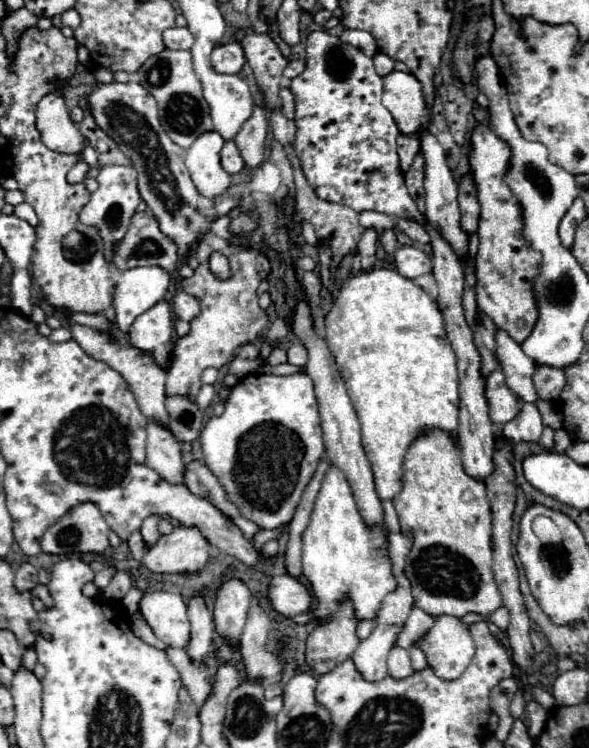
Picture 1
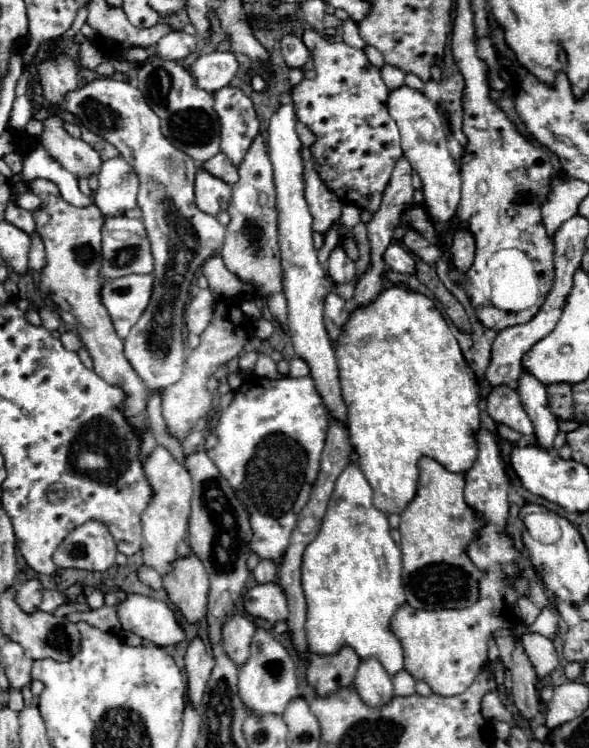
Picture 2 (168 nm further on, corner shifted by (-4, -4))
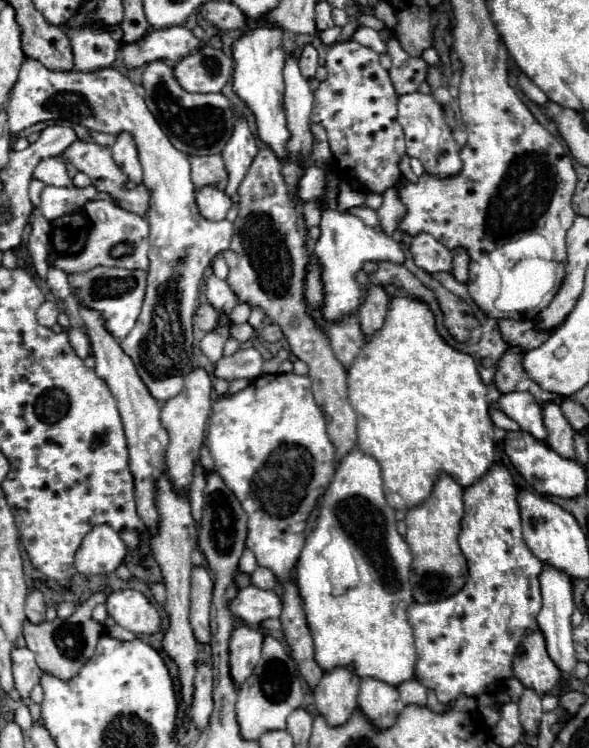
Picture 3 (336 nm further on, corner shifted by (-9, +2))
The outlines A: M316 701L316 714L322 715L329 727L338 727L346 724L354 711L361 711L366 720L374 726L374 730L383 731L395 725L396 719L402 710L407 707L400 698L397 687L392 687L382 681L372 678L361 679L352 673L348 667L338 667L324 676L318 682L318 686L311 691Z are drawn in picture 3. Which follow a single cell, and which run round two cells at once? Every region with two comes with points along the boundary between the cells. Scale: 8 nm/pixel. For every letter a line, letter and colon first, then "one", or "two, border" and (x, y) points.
A: two, border (361, 680), (356, 697), (359, 709)

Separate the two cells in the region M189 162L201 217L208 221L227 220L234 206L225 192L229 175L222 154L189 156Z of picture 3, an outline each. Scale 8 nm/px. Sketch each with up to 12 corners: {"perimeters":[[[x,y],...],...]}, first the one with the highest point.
{"perimeters":[[[222,154],[189,156],[195,192],[225,190],[229,175]],[[206,186],[195,192],[201,217],[227,220],[234,209],[225,190]]]}

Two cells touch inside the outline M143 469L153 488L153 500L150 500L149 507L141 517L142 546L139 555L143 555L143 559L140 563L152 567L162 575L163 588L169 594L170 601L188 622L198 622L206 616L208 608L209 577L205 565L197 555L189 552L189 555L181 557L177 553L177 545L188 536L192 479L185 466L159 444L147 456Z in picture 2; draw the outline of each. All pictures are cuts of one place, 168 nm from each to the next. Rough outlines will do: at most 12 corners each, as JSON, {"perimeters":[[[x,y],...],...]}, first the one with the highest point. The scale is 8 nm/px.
{"perimeters":[[[157,444],[143,464],[153,500],[140,563],[172,571],[188,536],[192,479]],[[197,555],[161,580],[188,622],[206,616],[210,582]]]}

